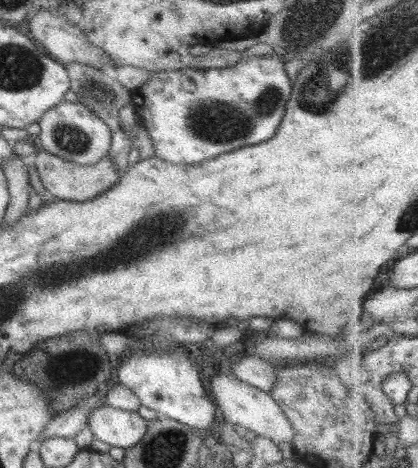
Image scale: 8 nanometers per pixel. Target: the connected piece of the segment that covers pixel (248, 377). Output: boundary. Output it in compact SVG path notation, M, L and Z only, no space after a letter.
M245 356L231 364L229 373L237 380L268 392L274 381L274 367L256 356Z

